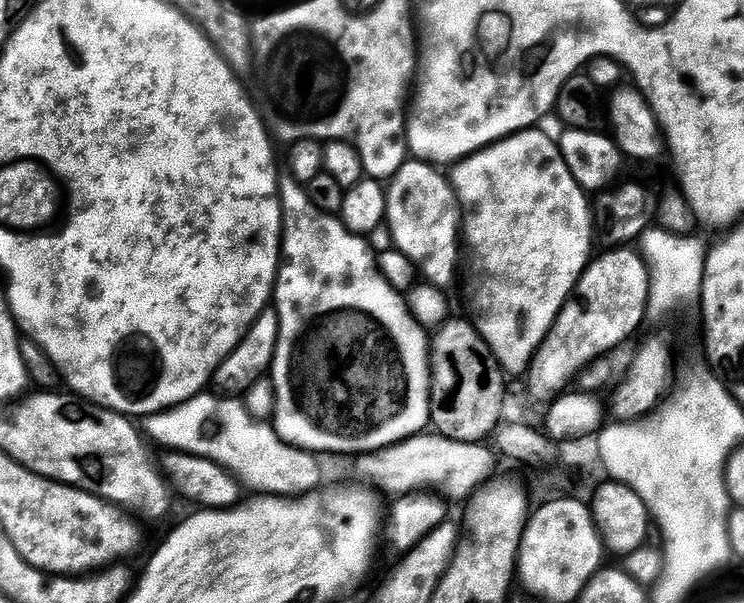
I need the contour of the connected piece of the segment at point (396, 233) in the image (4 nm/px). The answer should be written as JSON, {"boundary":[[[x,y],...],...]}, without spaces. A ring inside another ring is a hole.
{"boundary":[[[427,161],[404,162],[397,171],[398,175],[404,176],[404,184],[389,181],[394,188],[404,188],[404,200],[400,200],[400,212],[396,212],[396,208],[387,208],[386,226],[390,228],[395,249],[407,256],[429,283],[446,288],[454,276],[458,260],[460,207],[449,179],[439,172]]]}

